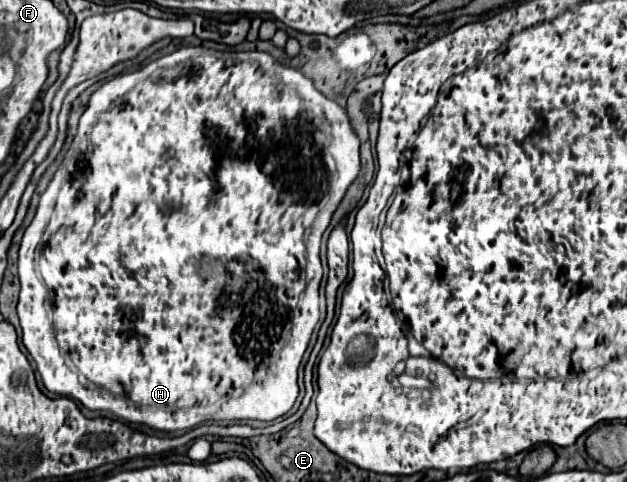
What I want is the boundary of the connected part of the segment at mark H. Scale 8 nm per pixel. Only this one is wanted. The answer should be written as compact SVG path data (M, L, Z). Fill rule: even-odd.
M188 46L188 48L176 50L168 54L168 56L176 56L174 58L176 62L172 60L172 62L166 64L166 56L162 56L158 60L150 62L150 66L124 71L120 76L104 82L90 96L88 108L86 108L86 112L80 118L78 134L74 138L68 154L64 156L58 172L56 172L56 178L50 180L48 188L40 196L40 206L38 206L36 218L26 228L18 251L18 276L20 276L22 288L20 288L20 300L18 300L16 310L18 316L20 316L20 326L22 326L22 342L24 342L26 350L30 352L30 356L34 358L36 368L38 368L38 372L42 376L42 382L44 382L46 390L54 392L54 394L60 394L60 396L74 398L74 400L82 402L84 406L88 406L88 410L108 411L120 420L132 424L146 424L146 426L150 426L154 430L164 430L164 432L190 430L190 428L206 422L215 422L226 426L235 423L245 423L254 427L254 421L256 420L257 424L268 425L282 416L289 415L290 411L288 412L288 410L294 406L294 402L298 398L298 384L296 384L296 380L298 380L298 366L301 364L302 354L308 348L310 336L312 336L314 326L318 324L320 316L320 310L318 310L318 306L320 306L319 288L322 274L324 274L322 272L322 264L320 264L320 242L322 242L322 234L328 228L330 218L336 212L340 200L344 198L346 190L350 188L350 184L360 174L360 140L358 140L358 136L356 136L356 132L354 132L354 128L350 124L346 108L338 106L336 102L328 100L322 92L318 92L314 88L314 82L310 78L306 78L300 70L284 66L282 62L278 62L268 52L258 52L258 50L254 50L254 52L216 52L216 50L206 50L202 46ZM318 110L324 110L324 116L318 116ZM62 336L64 336L64 344L70 344L70 340L76 340L76 346L60 346L60 338ZM70 364L74 364L78 372L74 372L70 368Z

